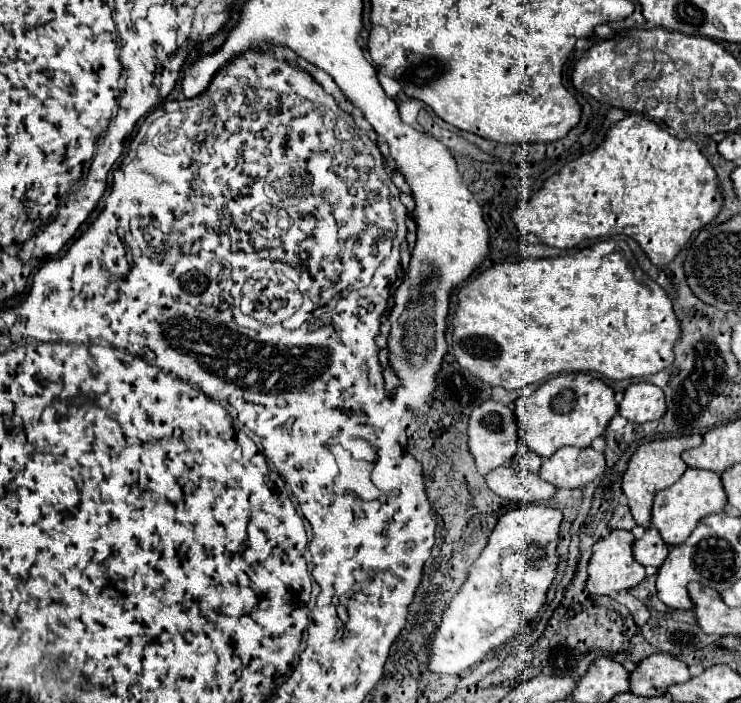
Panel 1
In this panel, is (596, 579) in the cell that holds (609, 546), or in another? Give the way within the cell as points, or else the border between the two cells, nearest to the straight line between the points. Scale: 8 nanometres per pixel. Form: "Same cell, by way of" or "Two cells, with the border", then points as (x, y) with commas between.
Same cell, by way of (604, 563)

